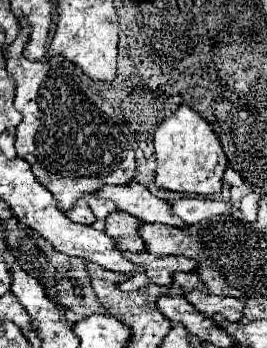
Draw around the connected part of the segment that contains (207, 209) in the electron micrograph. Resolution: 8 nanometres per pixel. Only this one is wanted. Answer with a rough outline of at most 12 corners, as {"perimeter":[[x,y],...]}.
{"perimeter":[[186,197],[170,203],[186,225],[220,215],[230,201]]}

